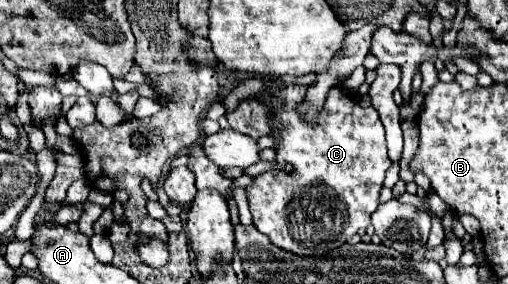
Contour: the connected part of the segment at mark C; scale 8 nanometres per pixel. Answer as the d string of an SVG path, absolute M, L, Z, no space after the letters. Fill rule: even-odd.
M287 85L273 87L271 91L261 95L261 99L267 101L267 105L273 109L271 125L277 131L275 161L279 167L255 177L255 183L245 189L253 215L253 225L261 233L265 233L271 243L297 255L315 257L341 247L351 235L363 233L369 227L369 217L379 205L379 191L383 187L385 171L391 167L391 159L387 155L385 145L385 127L373 107L357 105L353 97L343 95L339 87L335 87L329 91L327 103L317 119L317 125L311 125L299 119L299 113L295 111L297 103L303 101L305 89L305 85ZM283 163L291 165L291 173L283 171Z

